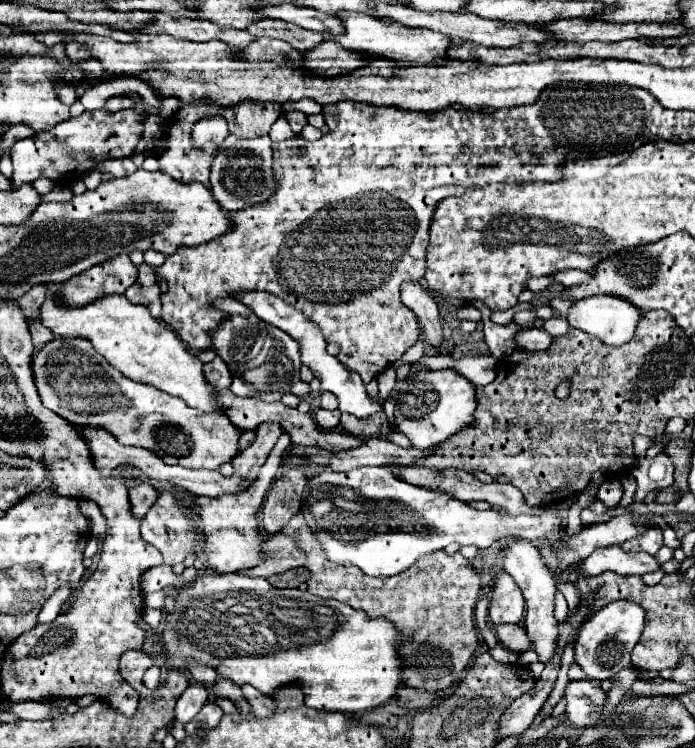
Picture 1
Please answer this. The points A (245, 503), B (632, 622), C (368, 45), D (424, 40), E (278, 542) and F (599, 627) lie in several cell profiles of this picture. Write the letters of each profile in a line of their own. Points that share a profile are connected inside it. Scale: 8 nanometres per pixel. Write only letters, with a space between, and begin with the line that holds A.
A
B F
C D
E

